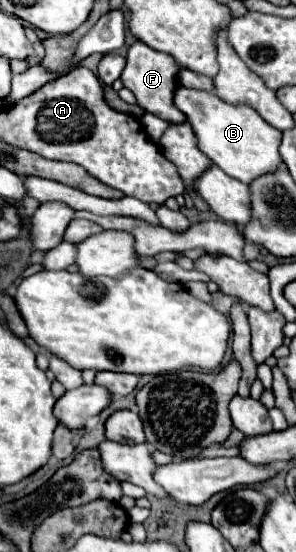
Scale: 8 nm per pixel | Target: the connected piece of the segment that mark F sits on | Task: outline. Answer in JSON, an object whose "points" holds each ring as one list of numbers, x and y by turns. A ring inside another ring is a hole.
{"points":[[136,41,130,45,128,53,126,53,126,67,122,71,122,83,126,89,130,89,136,97,136,105,140,105,144,111,168,121,168,123,182,123,186,121,186,117,182,115,182,111,178,111,174,107,174,91,178,87,178,65,174,61,174,57,158,53,154,49,150,49,146,43]]}

